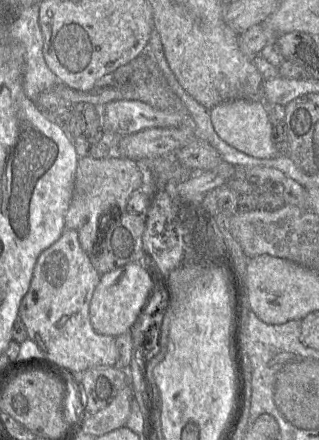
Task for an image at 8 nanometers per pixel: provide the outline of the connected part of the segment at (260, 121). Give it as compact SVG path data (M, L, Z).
M236 99L223 102L210 110L211 122L220 138L235 149L256 158L268 159L279 155L272 141L273 125L270 123L266 103L262 99Z

